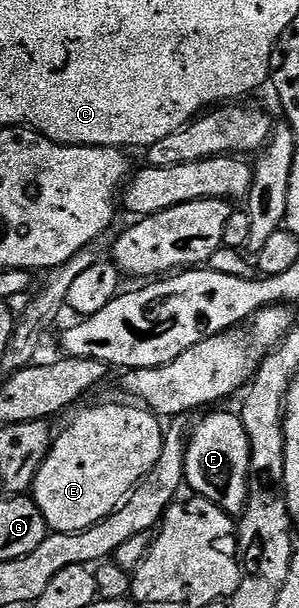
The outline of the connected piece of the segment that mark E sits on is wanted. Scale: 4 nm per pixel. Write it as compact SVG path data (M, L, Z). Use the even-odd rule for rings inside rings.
M99 403L83 411L63 432L54 436L51 452L35 475L33 498L52 532L84 531L115 512L161 457L165 427L142 405Z

